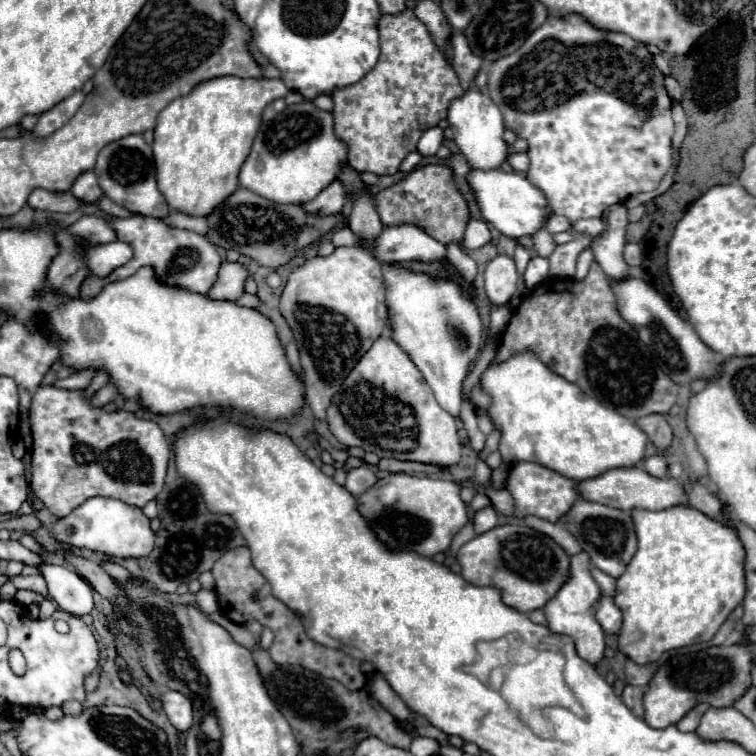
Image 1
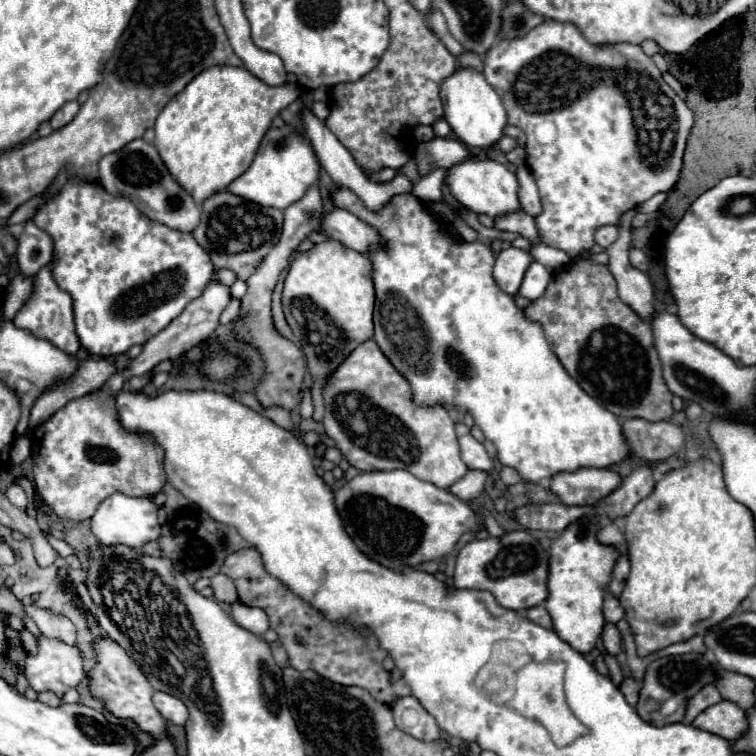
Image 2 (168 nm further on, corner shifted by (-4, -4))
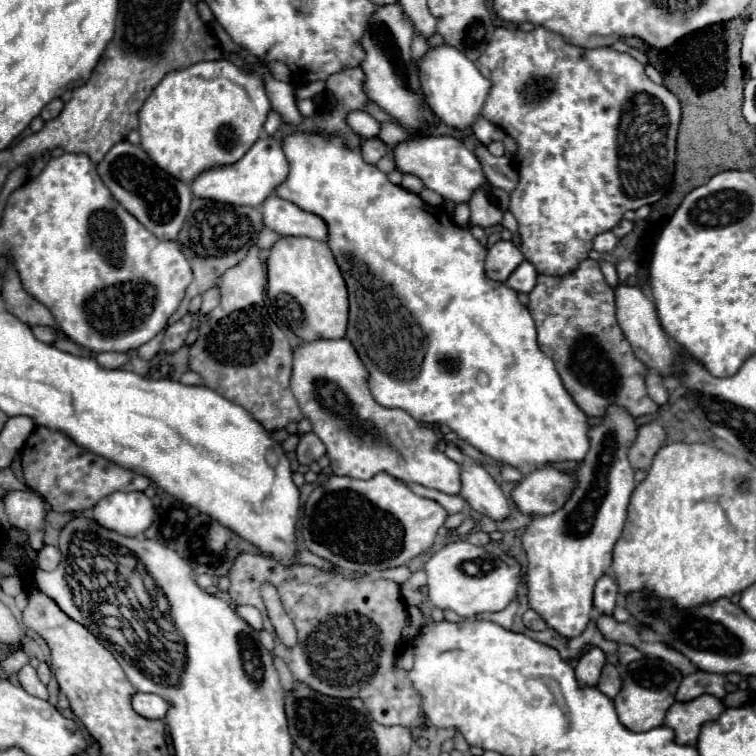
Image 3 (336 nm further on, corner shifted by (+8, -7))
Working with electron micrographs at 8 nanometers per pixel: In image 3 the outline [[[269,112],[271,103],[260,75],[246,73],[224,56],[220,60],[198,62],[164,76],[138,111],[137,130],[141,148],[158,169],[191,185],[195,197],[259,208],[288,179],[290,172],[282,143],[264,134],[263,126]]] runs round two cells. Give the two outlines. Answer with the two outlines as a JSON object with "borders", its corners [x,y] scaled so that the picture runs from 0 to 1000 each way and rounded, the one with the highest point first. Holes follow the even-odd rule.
{"borders":[[[[298,74],[291,79],[267,81],[243,93],[225,95],[183,147],[185,192],[205,214],[209,224],[228,231],[238,241],[253,241],[267,228],[304,220],[319,212],[328,197],[348,181],[358,136],[352,126],[348,106],[339,97],[325,97]]],[[[349,177],[315,214],[267,228],[253,241],[253,254],[265,263],[280,263],[312,272],[343,275],[357,258],[364,257],[365,249],[381,237],[382,228],[382,216],[373,189]]]]}

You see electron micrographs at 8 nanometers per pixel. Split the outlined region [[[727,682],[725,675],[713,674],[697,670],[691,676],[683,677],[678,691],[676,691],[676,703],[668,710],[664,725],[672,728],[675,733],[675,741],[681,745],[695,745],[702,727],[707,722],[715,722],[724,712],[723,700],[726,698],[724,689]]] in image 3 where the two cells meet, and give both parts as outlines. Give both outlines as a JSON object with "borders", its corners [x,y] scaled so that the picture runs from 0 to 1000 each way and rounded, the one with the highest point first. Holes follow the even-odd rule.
{"borders":[[[[922,886],[914,894],[903,896],[899,909],[894,914],[894,930],[910,930],[929,919],[947,921],[956,927],[962,918],[958,911],[960,902],[959,893]]],[[[929,919],[910,930],[892,930],[884,939],[878,959],[892,966],[896,984],[919,985],[931,958],[950,952],[958,934],[951,923],[940,919]]]]}

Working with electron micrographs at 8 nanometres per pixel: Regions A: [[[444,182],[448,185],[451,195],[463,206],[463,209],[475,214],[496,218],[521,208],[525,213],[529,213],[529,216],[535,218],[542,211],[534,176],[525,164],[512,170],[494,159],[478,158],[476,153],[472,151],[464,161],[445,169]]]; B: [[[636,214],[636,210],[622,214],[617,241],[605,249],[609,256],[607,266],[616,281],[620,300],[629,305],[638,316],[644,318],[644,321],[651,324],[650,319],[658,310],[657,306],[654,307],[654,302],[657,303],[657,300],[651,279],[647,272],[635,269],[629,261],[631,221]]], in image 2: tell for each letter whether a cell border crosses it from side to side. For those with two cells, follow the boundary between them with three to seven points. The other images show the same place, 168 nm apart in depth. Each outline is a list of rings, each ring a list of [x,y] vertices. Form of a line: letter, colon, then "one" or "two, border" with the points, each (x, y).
A: two, border (514, 170), (518, 182), (518, 199), (521, 207)
B: one

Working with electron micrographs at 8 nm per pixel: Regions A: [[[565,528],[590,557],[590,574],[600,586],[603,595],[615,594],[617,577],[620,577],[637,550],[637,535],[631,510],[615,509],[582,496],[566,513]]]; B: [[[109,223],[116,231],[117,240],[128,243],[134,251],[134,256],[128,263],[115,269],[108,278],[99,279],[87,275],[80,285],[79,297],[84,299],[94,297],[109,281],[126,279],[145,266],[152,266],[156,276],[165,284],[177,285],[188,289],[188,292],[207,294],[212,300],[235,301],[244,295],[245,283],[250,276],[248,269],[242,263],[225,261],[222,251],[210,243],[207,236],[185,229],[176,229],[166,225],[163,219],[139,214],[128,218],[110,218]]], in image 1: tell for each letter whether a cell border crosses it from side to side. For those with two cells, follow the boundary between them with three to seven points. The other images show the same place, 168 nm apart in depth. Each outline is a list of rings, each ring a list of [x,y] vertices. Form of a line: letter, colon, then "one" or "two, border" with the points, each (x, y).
A: two, border (591, 566), (593, 565), (616, 578)
B: two, border (223, 259), (217, 277), (207, 293)

